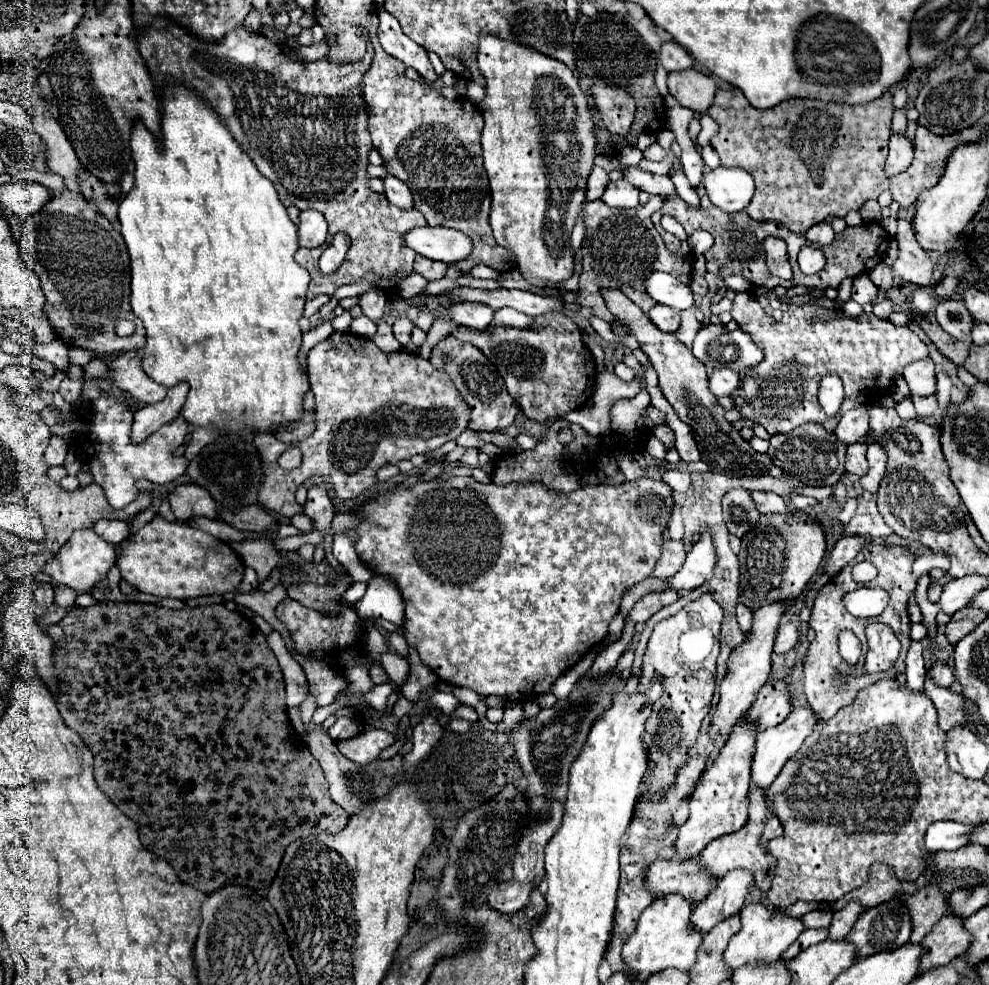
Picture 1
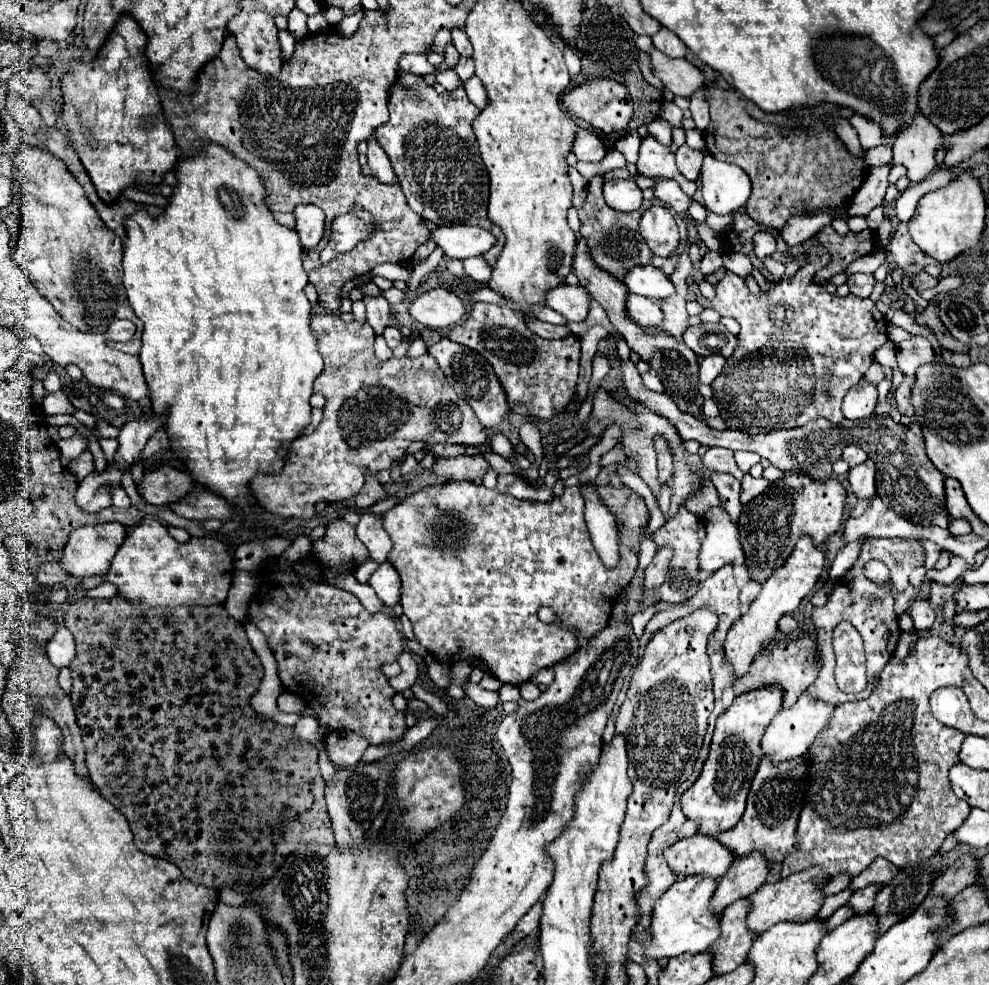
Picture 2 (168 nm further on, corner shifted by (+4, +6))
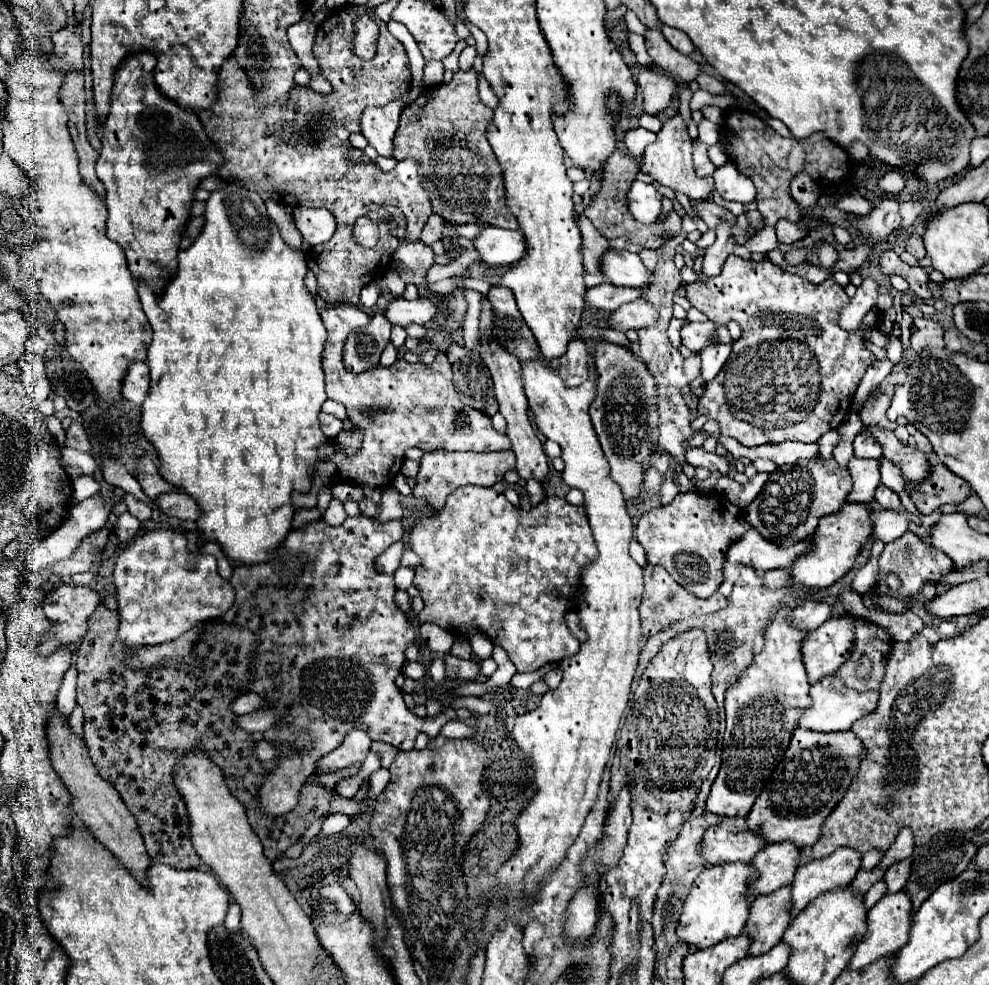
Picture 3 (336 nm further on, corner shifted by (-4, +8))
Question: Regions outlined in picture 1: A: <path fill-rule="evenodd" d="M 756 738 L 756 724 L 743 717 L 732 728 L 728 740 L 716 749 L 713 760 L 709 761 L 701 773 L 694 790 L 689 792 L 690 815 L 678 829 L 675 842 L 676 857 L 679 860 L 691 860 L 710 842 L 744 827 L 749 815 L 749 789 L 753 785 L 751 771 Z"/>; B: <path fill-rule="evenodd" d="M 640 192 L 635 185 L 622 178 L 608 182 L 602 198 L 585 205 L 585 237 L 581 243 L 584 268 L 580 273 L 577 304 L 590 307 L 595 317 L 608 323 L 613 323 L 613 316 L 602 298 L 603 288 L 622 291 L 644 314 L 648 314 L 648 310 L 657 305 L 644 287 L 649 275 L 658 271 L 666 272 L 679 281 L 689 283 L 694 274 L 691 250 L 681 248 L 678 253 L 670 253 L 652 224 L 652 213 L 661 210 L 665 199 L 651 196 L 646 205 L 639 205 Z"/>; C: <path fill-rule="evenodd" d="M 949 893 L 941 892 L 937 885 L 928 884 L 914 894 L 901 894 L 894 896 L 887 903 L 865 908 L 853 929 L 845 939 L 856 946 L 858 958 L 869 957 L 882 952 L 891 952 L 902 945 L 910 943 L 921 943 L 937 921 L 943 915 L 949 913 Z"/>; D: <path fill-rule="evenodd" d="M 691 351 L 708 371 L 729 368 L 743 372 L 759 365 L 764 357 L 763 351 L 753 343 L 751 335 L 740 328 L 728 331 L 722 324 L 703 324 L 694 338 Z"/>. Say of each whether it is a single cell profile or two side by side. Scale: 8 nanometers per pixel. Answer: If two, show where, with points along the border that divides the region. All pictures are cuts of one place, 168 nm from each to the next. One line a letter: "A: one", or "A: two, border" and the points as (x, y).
A: one
B: two, border (600, 200), (609, 206), (618, 208), (638, 205)
C: two, border (900, 895), (908, 909), (912, 925), (909, 941)
D: one

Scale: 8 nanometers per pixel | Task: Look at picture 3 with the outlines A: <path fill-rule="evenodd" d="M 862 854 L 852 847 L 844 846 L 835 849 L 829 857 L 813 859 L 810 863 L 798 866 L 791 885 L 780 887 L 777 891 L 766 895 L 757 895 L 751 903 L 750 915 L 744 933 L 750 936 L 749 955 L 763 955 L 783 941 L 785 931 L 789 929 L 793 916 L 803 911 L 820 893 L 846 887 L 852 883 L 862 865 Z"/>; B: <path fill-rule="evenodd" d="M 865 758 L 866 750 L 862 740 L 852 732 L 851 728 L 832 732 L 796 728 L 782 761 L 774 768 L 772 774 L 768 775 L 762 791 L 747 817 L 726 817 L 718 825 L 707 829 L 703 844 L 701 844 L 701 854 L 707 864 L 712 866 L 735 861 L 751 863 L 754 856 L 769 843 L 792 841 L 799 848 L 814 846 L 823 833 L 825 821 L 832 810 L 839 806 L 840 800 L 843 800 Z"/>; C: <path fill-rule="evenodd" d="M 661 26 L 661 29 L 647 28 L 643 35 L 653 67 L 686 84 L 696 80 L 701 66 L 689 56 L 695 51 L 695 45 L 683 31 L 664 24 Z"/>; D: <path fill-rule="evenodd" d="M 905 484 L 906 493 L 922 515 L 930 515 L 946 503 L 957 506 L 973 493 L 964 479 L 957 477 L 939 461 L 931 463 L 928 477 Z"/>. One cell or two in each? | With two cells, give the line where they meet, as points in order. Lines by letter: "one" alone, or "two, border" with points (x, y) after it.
A: two, border (791, 885), (791, 912), (793, 915)
B: two, border (747, 817), (746, 823), (753, 829), (759, 830), (769, 842)
C: two, border (661, 29), (663, 36), (676, 49), (688, 55)
D: one

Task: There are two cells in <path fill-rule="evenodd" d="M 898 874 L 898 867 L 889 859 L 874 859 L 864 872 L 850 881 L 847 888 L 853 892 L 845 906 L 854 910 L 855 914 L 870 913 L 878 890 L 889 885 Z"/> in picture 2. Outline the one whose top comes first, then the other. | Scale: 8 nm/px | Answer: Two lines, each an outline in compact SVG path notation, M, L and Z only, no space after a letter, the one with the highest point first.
M876 858L864 872L850 881L848 889L857 891L868 886L887 886L899 874L899 869L889 859Z
M877 885L853 891L845 906L854 910L855 914L870 913L875 902L876 893L880 889L881 886Z

